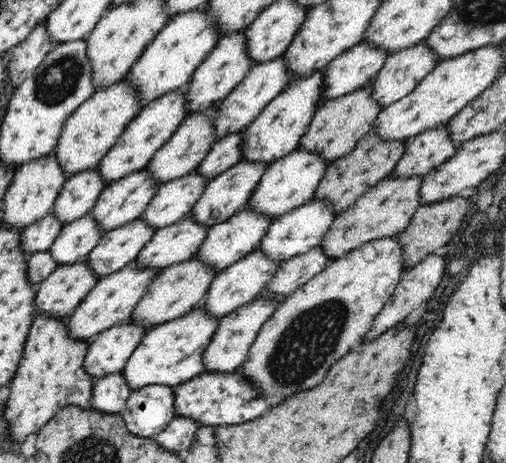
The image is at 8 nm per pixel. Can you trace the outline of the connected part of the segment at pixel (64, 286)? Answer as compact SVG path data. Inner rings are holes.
M90 260L60 264L45 281L38 284L36 301L34 301L34 315L46 312L46 314L58 317L70 316L100 279L99 274L92 268Z

